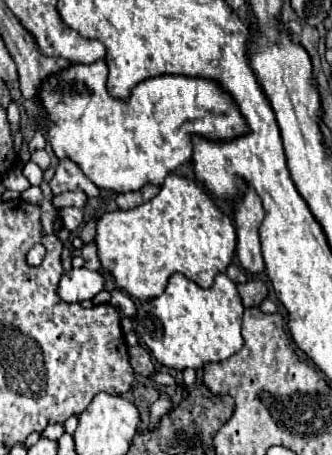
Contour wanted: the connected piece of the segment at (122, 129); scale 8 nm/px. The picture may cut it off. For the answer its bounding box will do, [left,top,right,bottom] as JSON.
[37,60,248,192]

